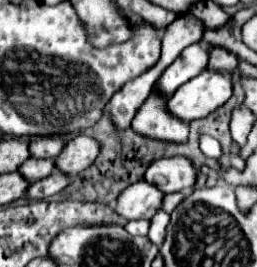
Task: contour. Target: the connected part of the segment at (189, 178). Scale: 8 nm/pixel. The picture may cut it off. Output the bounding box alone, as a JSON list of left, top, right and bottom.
[145,158,197,192]

